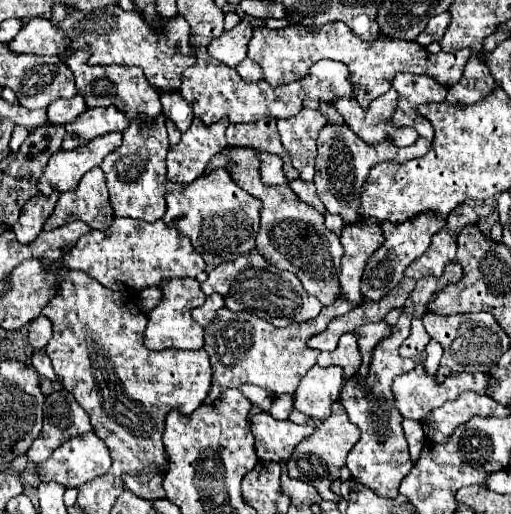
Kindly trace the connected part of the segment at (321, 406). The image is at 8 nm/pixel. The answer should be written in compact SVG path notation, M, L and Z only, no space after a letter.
M312 366L300 380L300 386L292 394L294 408L310 418L328 418L332 402L338 400L340 386L344 382L344 370L340 366Z

